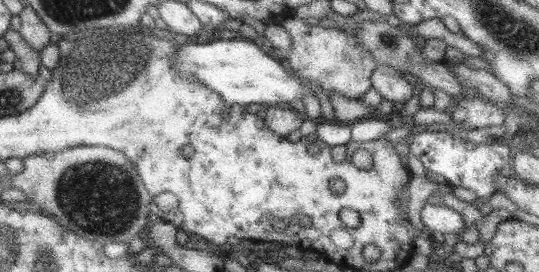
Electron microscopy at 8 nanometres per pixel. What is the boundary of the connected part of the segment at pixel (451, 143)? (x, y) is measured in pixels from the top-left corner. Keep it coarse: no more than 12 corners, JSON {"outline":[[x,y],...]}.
{"outline":[[446,131],[412,136],[409,152],[452,187],[495,193],[511,161],[503,141]]}

